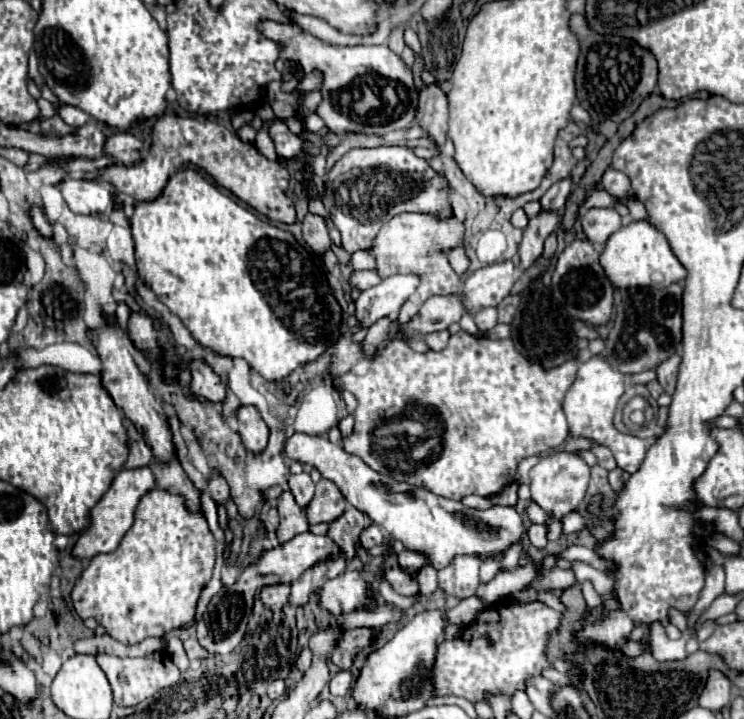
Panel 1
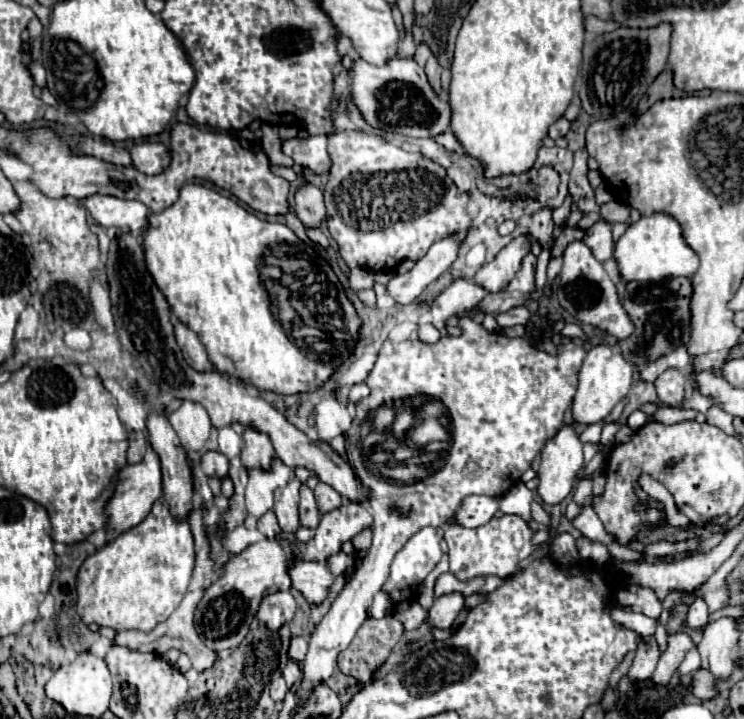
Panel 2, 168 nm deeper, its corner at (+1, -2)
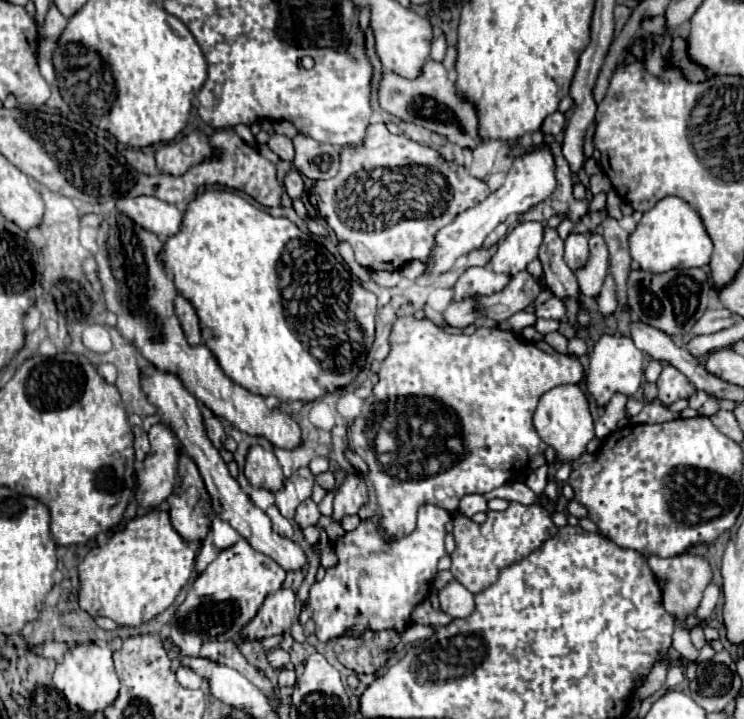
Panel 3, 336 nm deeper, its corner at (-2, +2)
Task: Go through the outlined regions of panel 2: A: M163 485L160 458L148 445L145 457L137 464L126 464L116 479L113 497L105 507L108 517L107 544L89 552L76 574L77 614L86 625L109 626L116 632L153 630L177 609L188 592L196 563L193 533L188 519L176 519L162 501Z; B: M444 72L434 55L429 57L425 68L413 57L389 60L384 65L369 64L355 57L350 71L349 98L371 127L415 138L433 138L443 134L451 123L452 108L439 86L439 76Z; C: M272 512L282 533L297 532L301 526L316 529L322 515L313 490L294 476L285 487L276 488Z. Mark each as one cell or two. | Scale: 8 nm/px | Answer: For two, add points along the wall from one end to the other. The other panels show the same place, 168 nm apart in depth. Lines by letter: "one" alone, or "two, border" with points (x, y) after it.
A: two, border (161, 499), (157, 500), (150, 507), (147, 515), (138, 523), (119, 533), (107, 543)
B: two, border (424, 68), (430, 85), (440, 95)
C: two, border (302, 483), (299, 488), (299, 501), (297, 504), (298, 518), (301, 525)

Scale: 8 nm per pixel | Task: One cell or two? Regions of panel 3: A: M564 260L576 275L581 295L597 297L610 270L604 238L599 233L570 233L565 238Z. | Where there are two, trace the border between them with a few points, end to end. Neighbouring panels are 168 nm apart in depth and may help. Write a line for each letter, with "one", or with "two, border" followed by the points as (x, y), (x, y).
A: two, border (589, 235), (589, 255), (587, 261), (575, 273)

